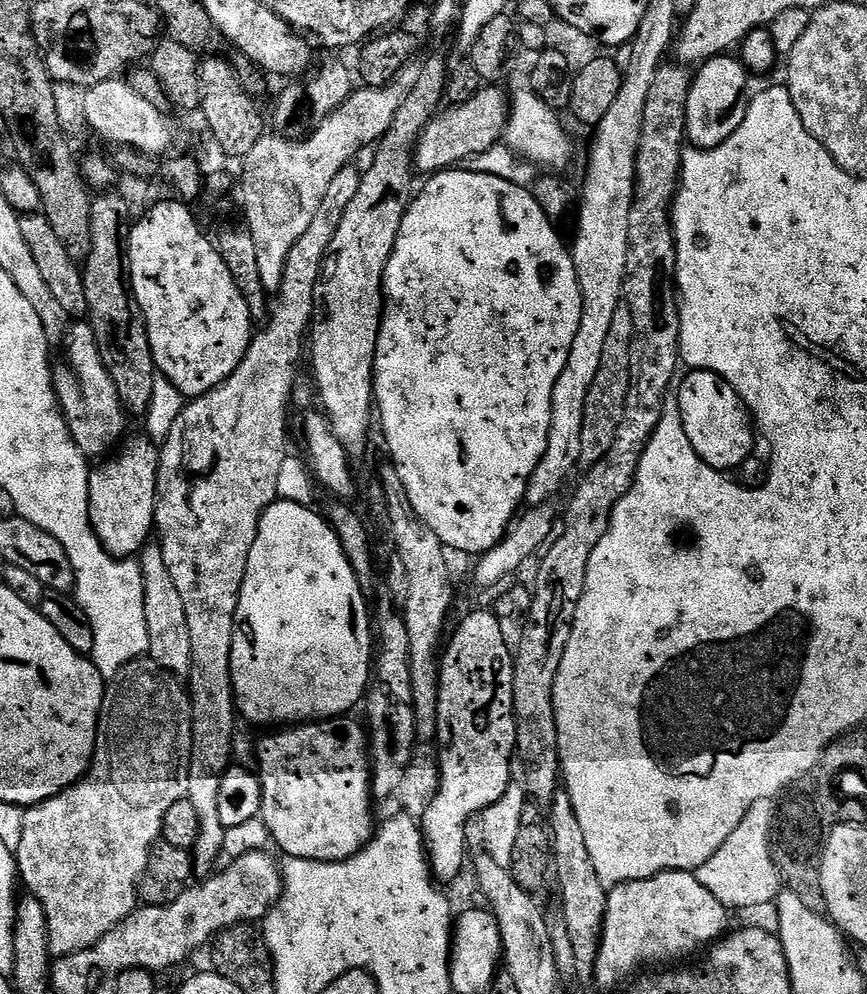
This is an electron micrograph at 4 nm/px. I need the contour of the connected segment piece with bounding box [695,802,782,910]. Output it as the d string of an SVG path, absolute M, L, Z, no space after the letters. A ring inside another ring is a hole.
M754 802L750 819L736 828L728 841L701 868L695 869L698 882L702 882L702 886L729 910L771 905L782 891L780 875L772 861L770 832L766 824L764 828L764 810L765 802Z

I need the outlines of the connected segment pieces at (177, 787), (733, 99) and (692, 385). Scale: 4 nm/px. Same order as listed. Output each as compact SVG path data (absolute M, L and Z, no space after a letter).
M133 662L125 665L120 672L111 677L110 683L104 690L104 705L100 707L100 723L96 726L96 748L92 752L92 763L84 777L76 784L71 784L65 792L43 800L40 804L33 804L23 813L21 844L15 850L16 867L19 879L29 888L30 896L41 903L48 923L48 950L53 957L69 956L75 952L86 950L94 946L114 926L118 926L138 907L138 885L148 867L148 857L154 845L161 839L164 831L166 810L174 806L174 802L185 799L186 789L190 783L188 768L180 768L180 708L176 705L176 696L167 684L163 675L149 676L144 669L148 666L144 662Z
M725 54L705 60L692 76L692 85L684 107L684 130L687 143L692 148L718 146L736 129L737 121L728 120L728 115L735 110L750 76L739 59L731 60L730 57L731 55Z
M692 370L681 379L678 410L682 436L688 439L687 447L696 453L699 463L728 474L751 454L754 428L750 423L750 413L735 390L713 372Z

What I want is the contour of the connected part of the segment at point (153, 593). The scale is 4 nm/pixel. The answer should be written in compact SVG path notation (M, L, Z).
M148 546L139 553L139 570L144 583L145 622L148 631L147 655L161 669L169 668L172 672L187 673L191 665L190 634L186 630L186 610L182 610L182 598L178 598L178 590L166 570L166 562L162 558L159 546Z

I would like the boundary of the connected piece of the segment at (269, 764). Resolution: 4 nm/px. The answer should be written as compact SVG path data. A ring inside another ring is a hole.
M329 718L324 722L328 725L328 728L318 728L314 722L304 722L299 726L288 726L283 730L273 731L276 733L274 733L273 736L266 737L260 744L260 772L258 771L258 779L260 781L260 798L263 799L268 796L268 804L260 804L260 813L258 816L261 819L268 816L268 822L265 826L267 827L269 824L272 824L272 829L268 831L268 835L271 836L273 832L276 832L275 836L280 836L280 840L275 843L275 847L279 849L280 852L283 852L283 850L288 848L288 851L283 854L285 857L288 857L292 852L296 852L296 855L293 858L302 858L303 860L346 860L351 853L360 851L362 842L367 841L374 832L374 828L364 828L364 820L360 820L360 812L352 812L352 808L364 808L364 792L360 792L360 784L356 784L356 776L352 776L352 784L348 784L348 768L364 768L365 760L360 760L360 736L365 732L356 732L356 728L348 728L348 718ZM316 780L320 780L320 796L316 796Z

